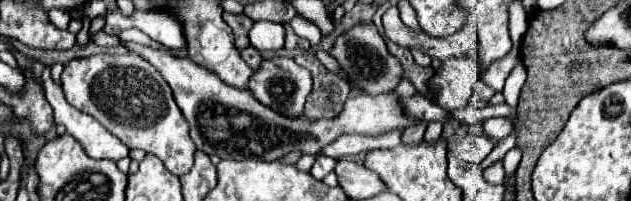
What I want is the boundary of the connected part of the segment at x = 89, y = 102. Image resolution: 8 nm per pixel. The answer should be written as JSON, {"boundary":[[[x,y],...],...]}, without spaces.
{"boundary":[[[92,55],[66,63],[60,75],[66,101],[82,113],[92,115],[102,127],[114,133],[128,149],[142,149],[162,159],[164,167],[174,175],[184,175],[194,163],[194,143],[188,135],[168,83],[142,57],[126,55]]]}

